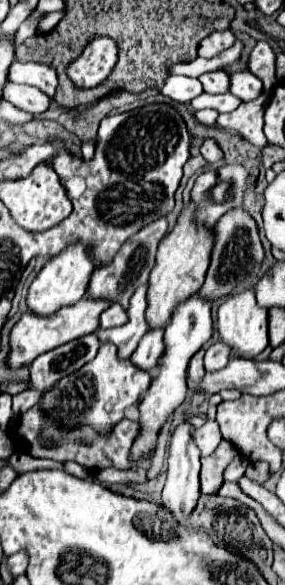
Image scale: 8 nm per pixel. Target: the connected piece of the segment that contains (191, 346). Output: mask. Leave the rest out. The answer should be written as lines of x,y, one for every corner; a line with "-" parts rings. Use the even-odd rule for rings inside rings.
194,294
186,302
176,306
170,324
164,330
166,350
164,350
164,354
162,354
162,358
154,370
156,374
152,376
148,390
144,392
142,400
138,402
140,432
138,432
138,438
134,440
134,446
130,450
130,458
134,458
134,462
138,462
138,458
152,458
154,456
158,434
160,434
162,426
166,424
168,416
176,410
176,406
180,406
186,398
188,362
204,346
204,342
210,336
212,336
212,316
210,316
210,302
208,300
202,300
198,294

